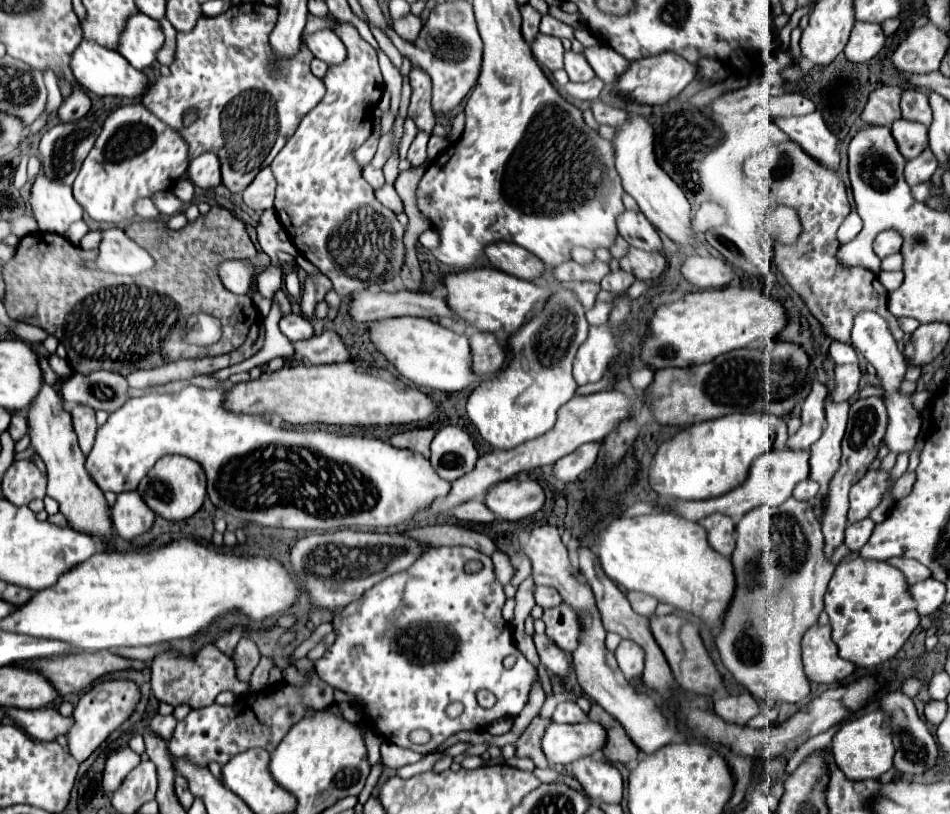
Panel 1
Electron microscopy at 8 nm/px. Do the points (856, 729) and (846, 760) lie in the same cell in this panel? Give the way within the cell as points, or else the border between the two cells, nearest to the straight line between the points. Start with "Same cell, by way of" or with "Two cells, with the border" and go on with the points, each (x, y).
Same cell, by way of (850, 740)

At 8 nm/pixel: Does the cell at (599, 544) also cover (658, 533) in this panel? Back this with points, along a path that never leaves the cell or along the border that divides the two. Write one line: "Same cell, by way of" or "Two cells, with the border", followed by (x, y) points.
Same cell, by way of (629, 547)

